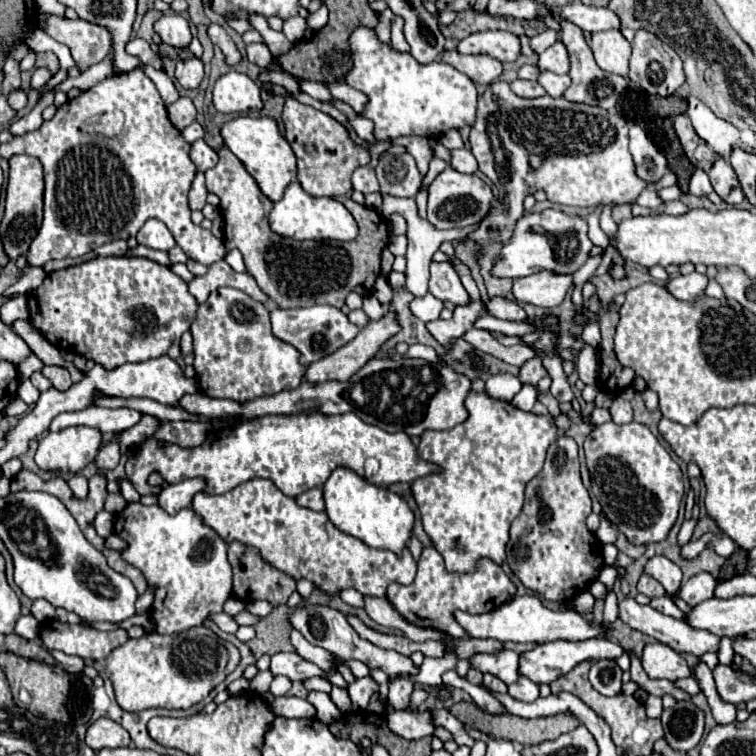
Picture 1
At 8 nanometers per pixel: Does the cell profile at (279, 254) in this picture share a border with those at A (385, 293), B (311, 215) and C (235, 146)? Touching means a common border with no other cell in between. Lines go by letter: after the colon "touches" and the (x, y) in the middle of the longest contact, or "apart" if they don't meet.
A: touches (372, 284)
B: touches (314, 239)
C: touches (248, 172)

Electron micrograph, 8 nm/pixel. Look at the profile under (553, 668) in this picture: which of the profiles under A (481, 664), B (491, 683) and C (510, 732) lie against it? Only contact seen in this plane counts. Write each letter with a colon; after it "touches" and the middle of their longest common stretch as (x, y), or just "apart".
A: touches (518, 665)
B: apart
C: apart

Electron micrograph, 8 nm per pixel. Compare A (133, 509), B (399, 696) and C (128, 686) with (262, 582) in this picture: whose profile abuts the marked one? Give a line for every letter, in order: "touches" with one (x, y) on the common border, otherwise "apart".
A: touches (231, 568)
B: apart
C: apart

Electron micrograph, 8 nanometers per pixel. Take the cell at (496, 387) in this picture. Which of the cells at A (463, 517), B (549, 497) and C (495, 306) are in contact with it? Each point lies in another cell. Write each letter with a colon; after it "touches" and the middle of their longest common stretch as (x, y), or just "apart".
A: touches (495, 397)
B: apart
C: apart

